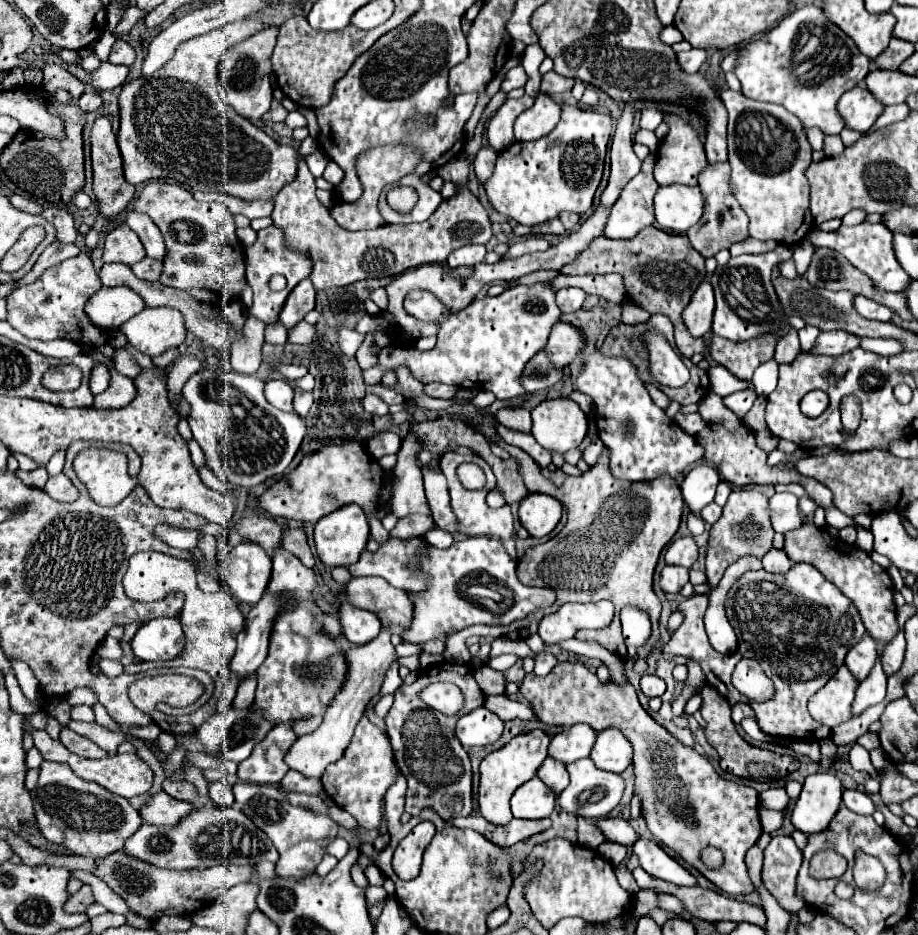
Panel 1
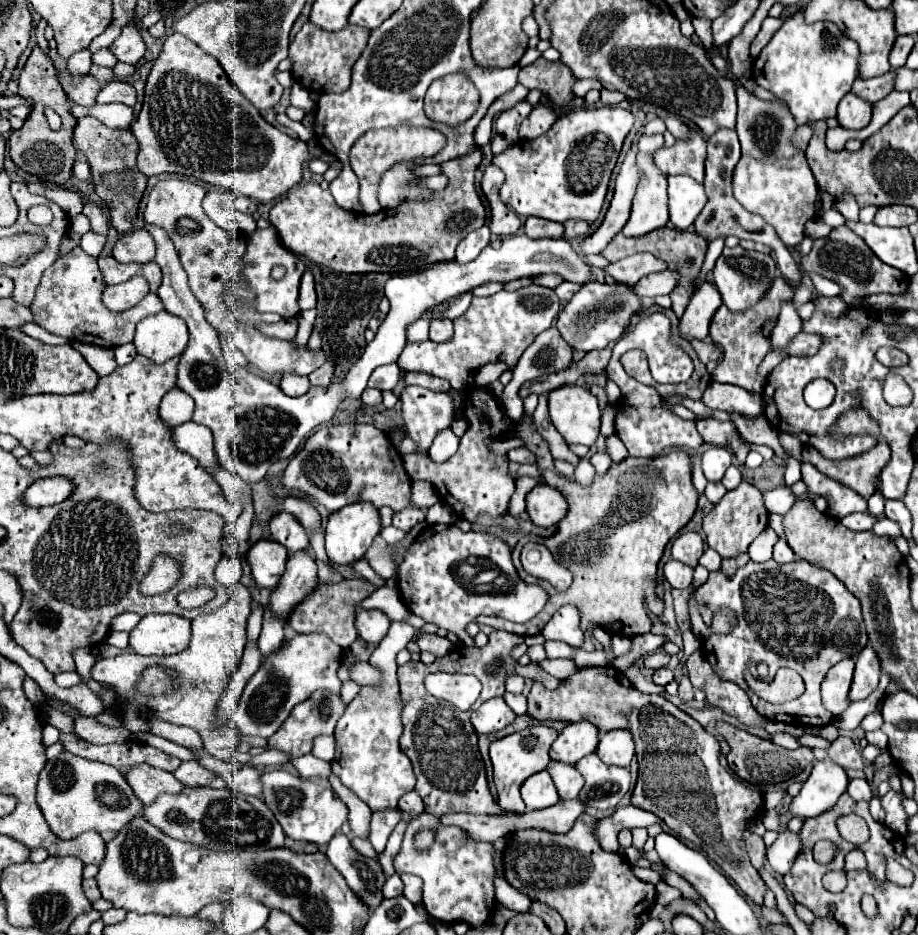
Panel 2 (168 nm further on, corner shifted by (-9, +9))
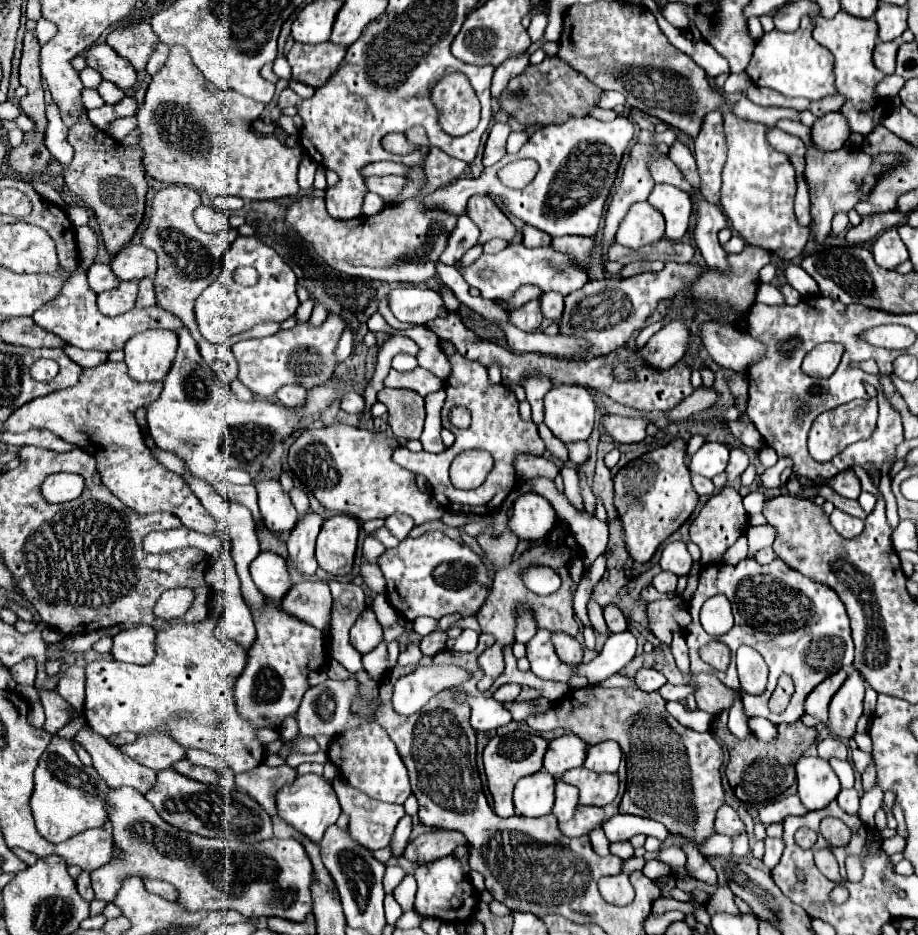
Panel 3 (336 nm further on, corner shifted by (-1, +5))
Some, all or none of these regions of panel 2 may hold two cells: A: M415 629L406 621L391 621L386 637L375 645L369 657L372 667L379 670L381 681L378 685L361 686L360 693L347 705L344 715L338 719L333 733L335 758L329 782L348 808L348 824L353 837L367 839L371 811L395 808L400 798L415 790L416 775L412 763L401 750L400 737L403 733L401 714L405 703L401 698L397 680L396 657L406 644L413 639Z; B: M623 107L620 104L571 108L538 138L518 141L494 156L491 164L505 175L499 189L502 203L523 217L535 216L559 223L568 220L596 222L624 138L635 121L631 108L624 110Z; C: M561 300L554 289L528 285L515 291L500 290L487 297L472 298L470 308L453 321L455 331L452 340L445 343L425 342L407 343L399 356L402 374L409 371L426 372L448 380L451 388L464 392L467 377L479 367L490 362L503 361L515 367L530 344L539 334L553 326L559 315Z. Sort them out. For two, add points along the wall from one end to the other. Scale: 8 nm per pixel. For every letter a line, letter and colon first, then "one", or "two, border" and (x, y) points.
A: two, border (333, 772), (342, 783), (349, 787), (369, 807), (370, 811)
B: one
C: one

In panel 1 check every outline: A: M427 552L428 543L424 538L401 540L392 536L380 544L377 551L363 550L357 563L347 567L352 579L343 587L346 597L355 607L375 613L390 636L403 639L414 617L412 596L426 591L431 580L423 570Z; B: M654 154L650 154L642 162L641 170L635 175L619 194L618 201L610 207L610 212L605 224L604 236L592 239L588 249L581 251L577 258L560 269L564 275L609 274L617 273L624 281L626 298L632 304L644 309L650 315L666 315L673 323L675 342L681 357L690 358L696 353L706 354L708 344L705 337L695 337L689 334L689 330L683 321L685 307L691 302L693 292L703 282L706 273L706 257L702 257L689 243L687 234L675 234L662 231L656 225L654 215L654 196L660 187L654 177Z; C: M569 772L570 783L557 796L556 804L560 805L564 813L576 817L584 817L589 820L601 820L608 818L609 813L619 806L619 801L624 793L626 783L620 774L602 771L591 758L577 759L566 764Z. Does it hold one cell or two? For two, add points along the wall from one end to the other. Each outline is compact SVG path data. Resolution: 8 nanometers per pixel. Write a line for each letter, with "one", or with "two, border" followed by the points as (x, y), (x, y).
A: two, border (352, 578), (363, 575), (378, 575), (393, 586), (404, 589), (412, 595)
B: two, border (655, 225), (648, 224), (628, 239), (610, 239), (603, 236)
C: one

